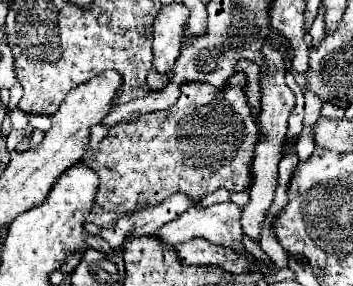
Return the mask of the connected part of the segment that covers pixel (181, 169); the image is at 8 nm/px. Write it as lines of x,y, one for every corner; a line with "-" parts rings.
184,82
180,84
180,96
176,100
174,106
170,106
168,110
162,110
162,112
150,112
146,116
138,116
138,120
134,120
134,124
118,124
118,128
110,128
110,134
98,144
98,148
94,150
92,146
86,146
84,148
84,156
82,156
82,164
92,168
98,178
100,178
100,184
98,184
98,192
96,192
96,198
94,198
94,208
90,212
90,216
86,216
86,222
92,222
96,226
106,226
106,224
114,224
114,220
118,216
124,216
126,212
138,208
138,206
146,206
146,204
158,204
162,202
166,196
172,196
176,192
182,192
186,194
190,200
202,200
206,194
218,190
218,188
226,188
228,192
242,192
246,188
250,188
252,184
252,170
250,170
250,164
252,164
252,154
254,154
254,148
256,148
256,142
258,142
258,124
252,120
250,116
250,108
246,104
246,94
242,92
242,88
214,88
212,84
208,82

